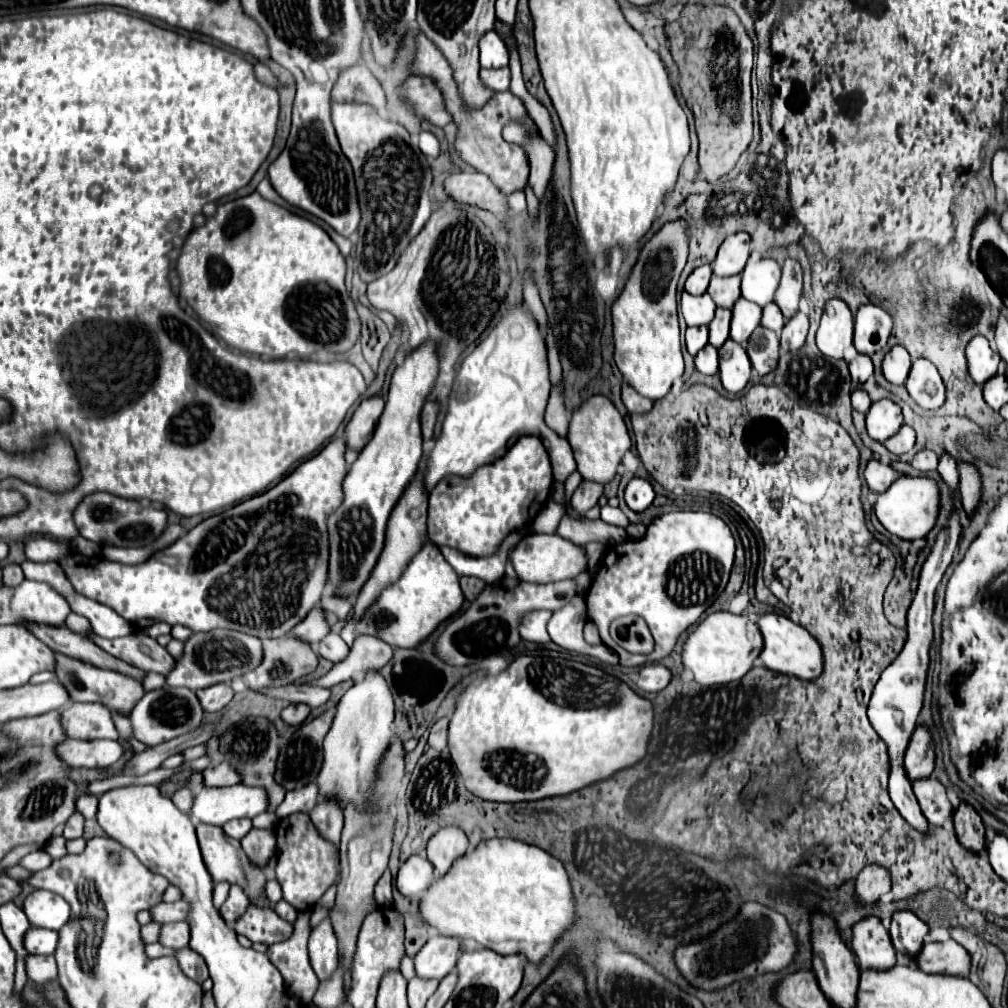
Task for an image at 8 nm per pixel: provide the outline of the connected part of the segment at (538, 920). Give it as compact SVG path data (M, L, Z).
M491 838L479 842L473 852L459 856L447 874L433 880L419 900L419 912L427 926L435 928L441 936L475 938L483 948L499 954L525 954L527 960L539 964L543 956L553 948L561 932L573 920L573 896L571 884L563 864L547 854L545 850L511 840L511 838Z

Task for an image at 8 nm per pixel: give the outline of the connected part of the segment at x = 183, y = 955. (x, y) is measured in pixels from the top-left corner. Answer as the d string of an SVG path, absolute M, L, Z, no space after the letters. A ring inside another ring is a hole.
M191 948L179 950L177 960L179 960L179 964L181 964L181 970L183 970L189 978L193 978L193 980L197 980L197 982L205 982L205 980L209 978L209 970L207 970L205 960L203 960L197 952L193 952Z

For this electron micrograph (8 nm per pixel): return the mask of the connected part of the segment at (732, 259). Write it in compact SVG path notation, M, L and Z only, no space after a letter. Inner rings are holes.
M737 232L725 238L725 242L719 248L717 260L713 262L713 274L717 276L733 276L743 272L747 258L749 258L749 234Z

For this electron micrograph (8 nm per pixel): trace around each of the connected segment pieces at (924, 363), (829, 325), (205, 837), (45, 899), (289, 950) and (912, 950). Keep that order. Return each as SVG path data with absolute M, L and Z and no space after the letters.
M919 358L913 362L909 378L905 382L911 398L927 410L935 410L945 402L945 386L943 380L935 368L925 358Z
M831 298L825 302L821 326L817 330L817 348L829 358L843 358L845 350L853 344L853 316L849 306Z
M199 824L197 826L197 838L199 838L199 848L201 848L201 854L203 854L203 862L209 870L209 874L211 874L213 882L237 884L237 886L243 888L243 892L245 892L245 896L249 898L251 904L255 904L259 908L271 908L271 904L267 900L261 900L261 894L265 890L265 882L267 882L265 868L253 866L237 840L225 836L223 828L209 826L209 824Z
M35 890L23 902L23 912L27 914L31 926L59 930L69 920L69 904L49 890Z
M299 912L293 936L285 942L269 946L267 950L269 960L279 968L281 976L285 978L289 994L303 1004L311 1004L319 986L307 954L307 938L311 932L309 916L309 912Z
M899 910L891 918L889 934L895 950L911 958L911 956L917 956L917 952L921 950L925 936L929 934L929 926L923 920L919 920L913 912Z

